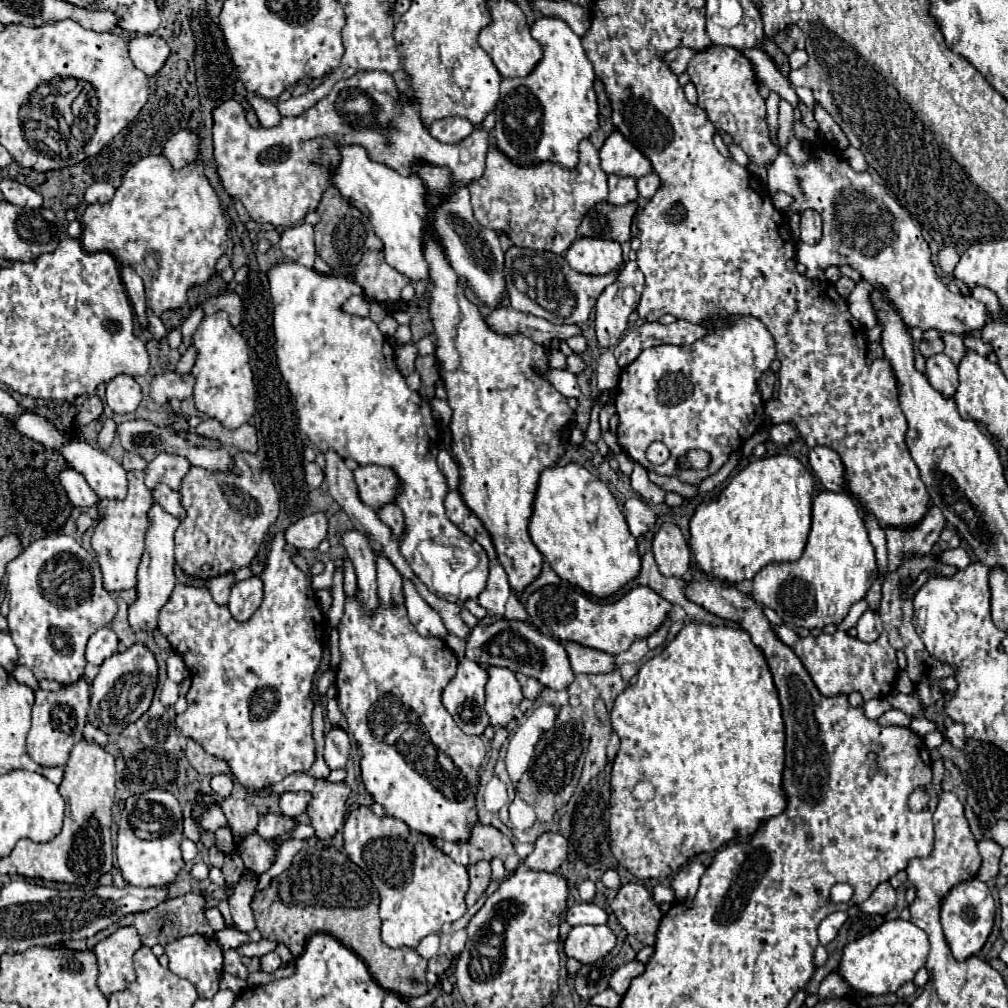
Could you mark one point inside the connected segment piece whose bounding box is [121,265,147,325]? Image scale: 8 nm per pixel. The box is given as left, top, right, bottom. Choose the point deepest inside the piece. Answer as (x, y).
(133, 283)

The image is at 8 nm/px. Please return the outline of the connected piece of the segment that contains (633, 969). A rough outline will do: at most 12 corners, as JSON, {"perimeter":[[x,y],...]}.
{"perimeter":[[641,961],[619,967],[609,987],[617,995],[629,989],[631,981],[645,971]]}

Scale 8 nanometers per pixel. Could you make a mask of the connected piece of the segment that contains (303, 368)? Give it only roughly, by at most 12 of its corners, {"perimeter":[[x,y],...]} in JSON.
{"perimeter":[[269,273],[277,367],[317,449],[391,467],[399,551],[459,601],[487,553],[445,515],[431,407],[363,289]]}

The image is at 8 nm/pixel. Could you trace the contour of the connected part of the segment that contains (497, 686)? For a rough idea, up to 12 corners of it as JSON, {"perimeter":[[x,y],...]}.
{"perimeter":[[489,667],[485,711],[509,727],[523,699],[513,671]]}

